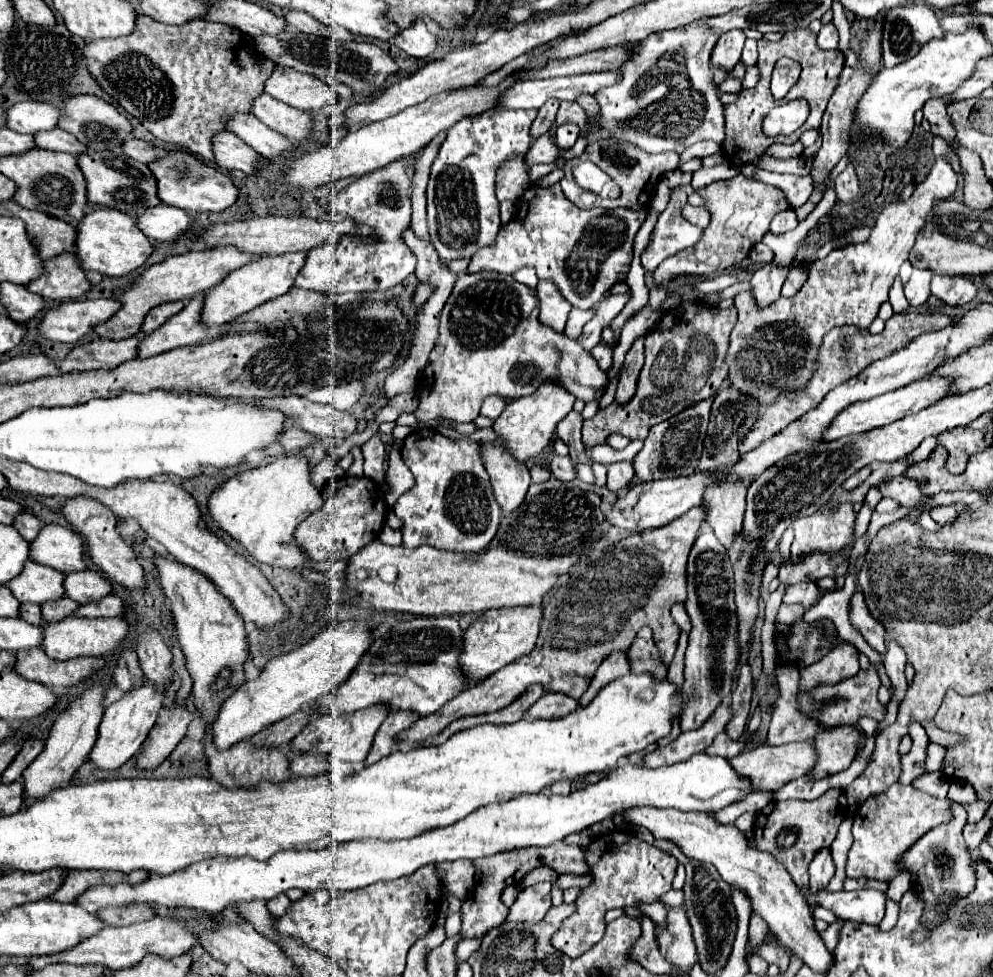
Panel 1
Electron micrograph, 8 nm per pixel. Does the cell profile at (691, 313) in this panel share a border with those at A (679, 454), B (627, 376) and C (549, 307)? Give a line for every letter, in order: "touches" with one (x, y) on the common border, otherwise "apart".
A: touches (677, 413)
B: touches (638, 374)
C: apart

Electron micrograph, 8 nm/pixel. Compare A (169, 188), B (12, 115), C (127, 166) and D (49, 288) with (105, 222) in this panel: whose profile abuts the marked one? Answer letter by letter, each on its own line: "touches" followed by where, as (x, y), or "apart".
A: apart
B: apart
C: touches (117, 210)
D: touches (79, 263)

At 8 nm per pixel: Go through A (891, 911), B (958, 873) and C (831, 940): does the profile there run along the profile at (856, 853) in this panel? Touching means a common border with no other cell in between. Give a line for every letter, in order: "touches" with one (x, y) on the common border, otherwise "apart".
A: apart
B: touches (928, 832)
C: apart

